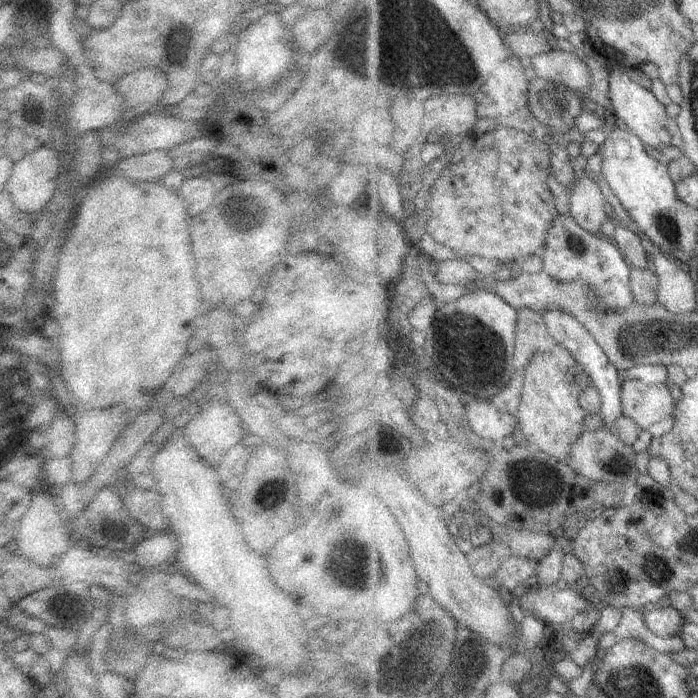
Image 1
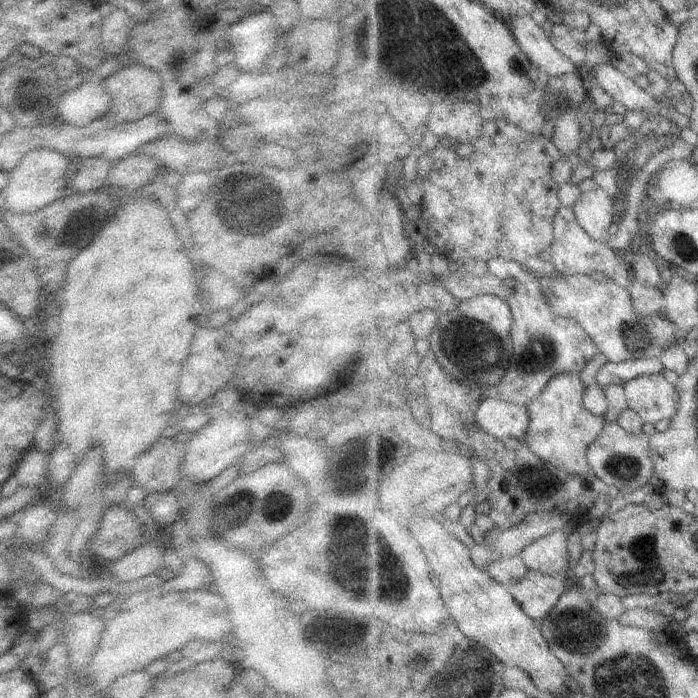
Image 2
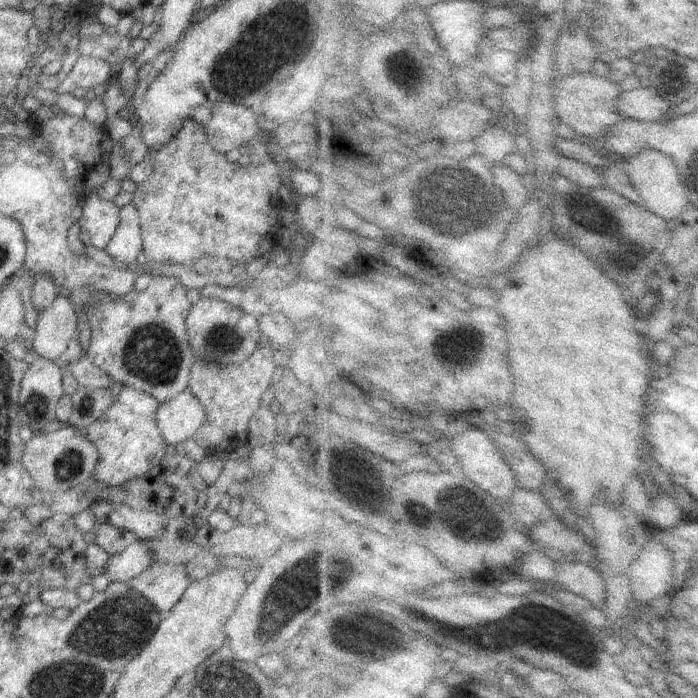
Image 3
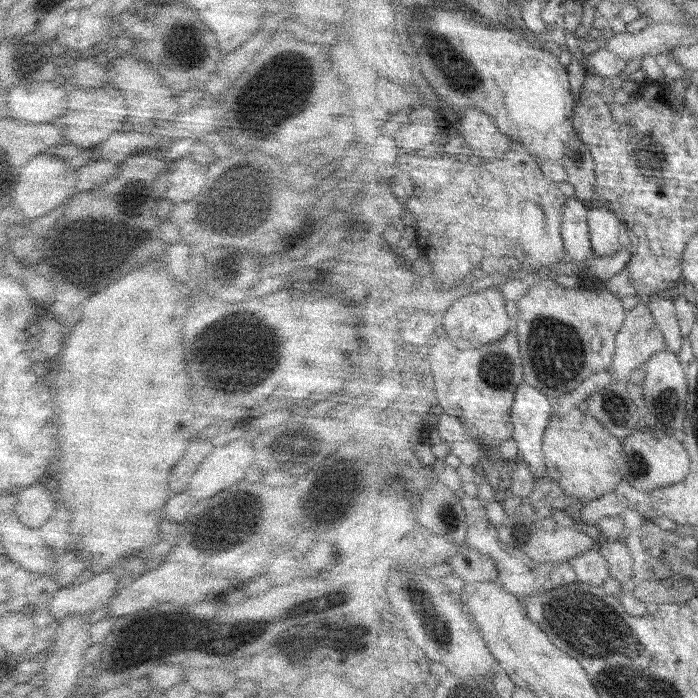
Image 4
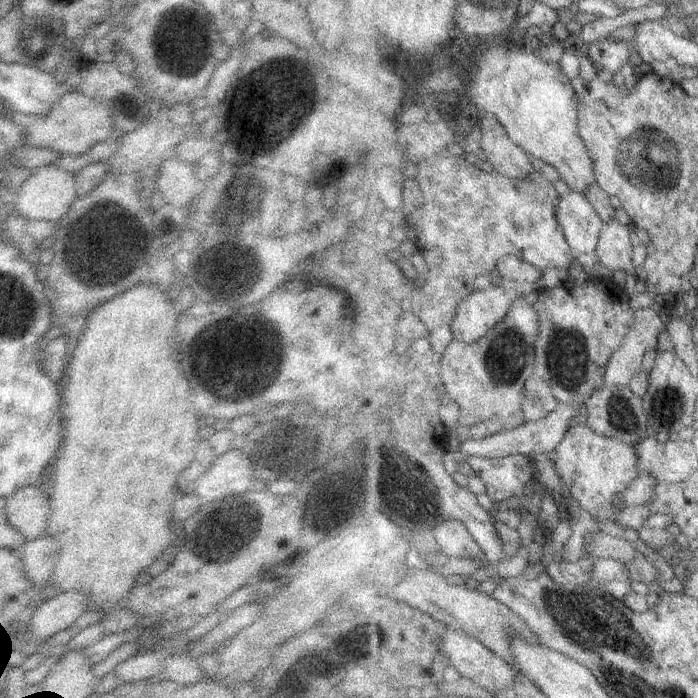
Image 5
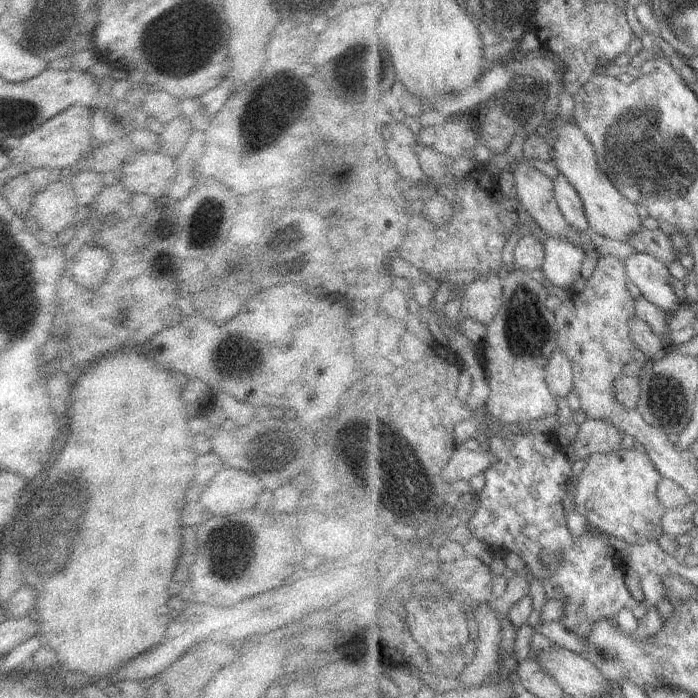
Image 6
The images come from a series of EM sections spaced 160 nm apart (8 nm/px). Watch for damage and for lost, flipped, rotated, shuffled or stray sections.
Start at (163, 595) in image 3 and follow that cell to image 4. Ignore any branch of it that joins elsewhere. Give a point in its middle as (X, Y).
(518, 573)

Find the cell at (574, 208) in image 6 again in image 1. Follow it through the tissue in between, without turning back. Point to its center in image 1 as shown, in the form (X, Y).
(572, 256)

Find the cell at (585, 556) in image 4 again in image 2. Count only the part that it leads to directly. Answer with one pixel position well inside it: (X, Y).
(550, 555)

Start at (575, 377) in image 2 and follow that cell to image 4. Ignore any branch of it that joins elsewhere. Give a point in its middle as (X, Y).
(581, 453)

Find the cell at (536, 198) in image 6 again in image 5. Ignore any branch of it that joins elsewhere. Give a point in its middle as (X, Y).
(503, 153)

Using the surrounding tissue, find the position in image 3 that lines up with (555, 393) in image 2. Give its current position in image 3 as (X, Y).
(142, 393)

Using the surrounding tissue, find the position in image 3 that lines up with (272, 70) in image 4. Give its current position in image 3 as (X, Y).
(425, 70)

